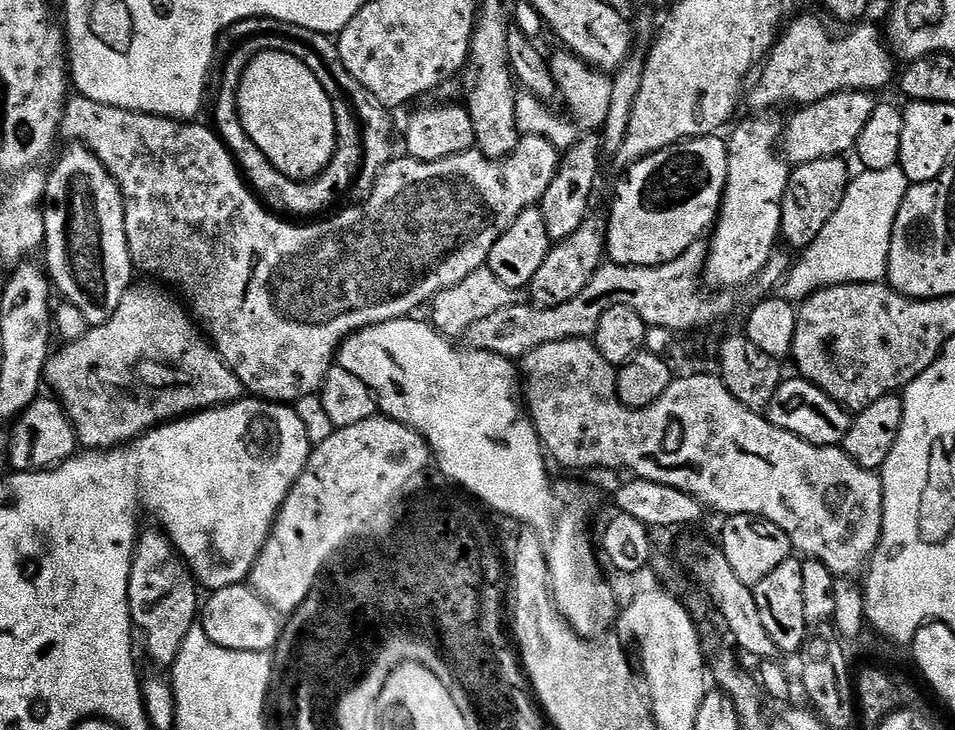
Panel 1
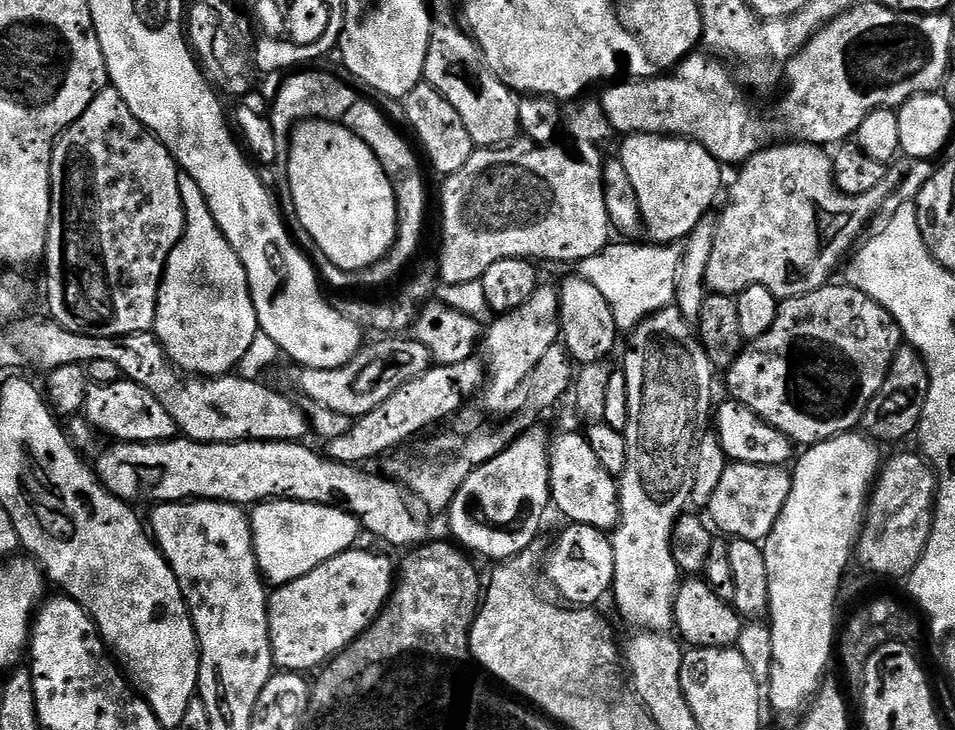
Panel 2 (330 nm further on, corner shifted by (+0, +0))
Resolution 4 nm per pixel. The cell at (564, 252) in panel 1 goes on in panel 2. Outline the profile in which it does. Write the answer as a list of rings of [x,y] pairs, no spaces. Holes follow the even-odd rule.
[[[471,358],[456,365],[433,363],[418,378],[406,382],[406,386],[398,386],[382,406],[374,406],[370,414],[359,417],[340,438],[327,441],[326,456],[329,460],[337,460],[342,464],[367,465],[367,460],[396,448],[407,442],[411,436],[440,424],[451,418],[455,412],[464,408],[464,403],[472,395],[479,393],[486,383],[486,364],[483,359]]]

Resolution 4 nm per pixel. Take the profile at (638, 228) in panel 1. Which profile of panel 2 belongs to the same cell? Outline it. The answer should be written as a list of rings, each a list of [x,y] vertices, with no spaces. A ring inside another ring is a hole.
[[[633,132],[623,137],[624,145],[618,152],[622,166],[626,166],[626,174],[630,174],[630,182],[634,182],[634,194],[638,194],[638,206],[644,219],[646,236],[653,245],[684,242],[694,226],[703,216],[713,211],[712,203],[720,192],[720,161],[692,140],[682,136],[655,136],[653,132]]]

